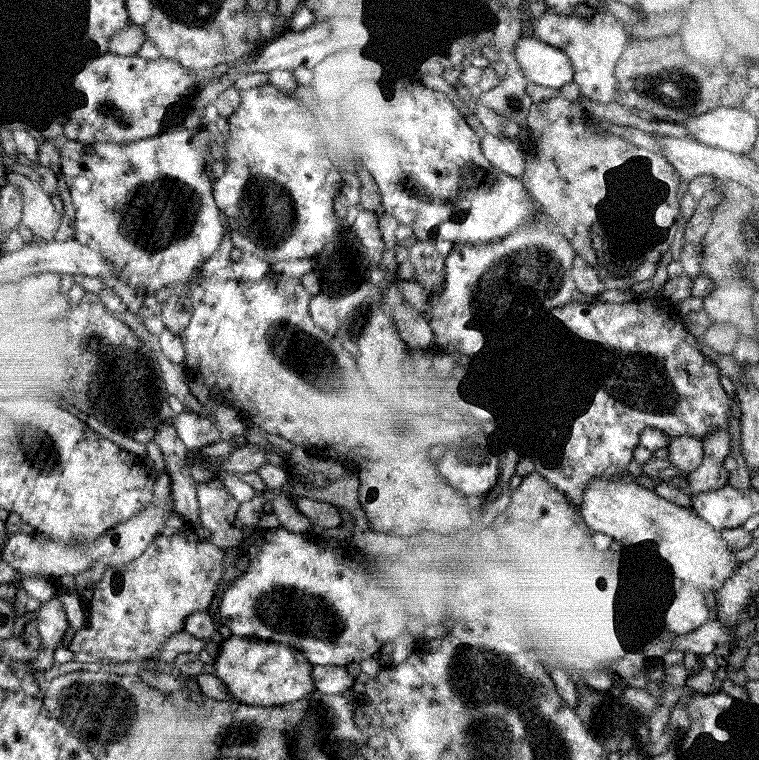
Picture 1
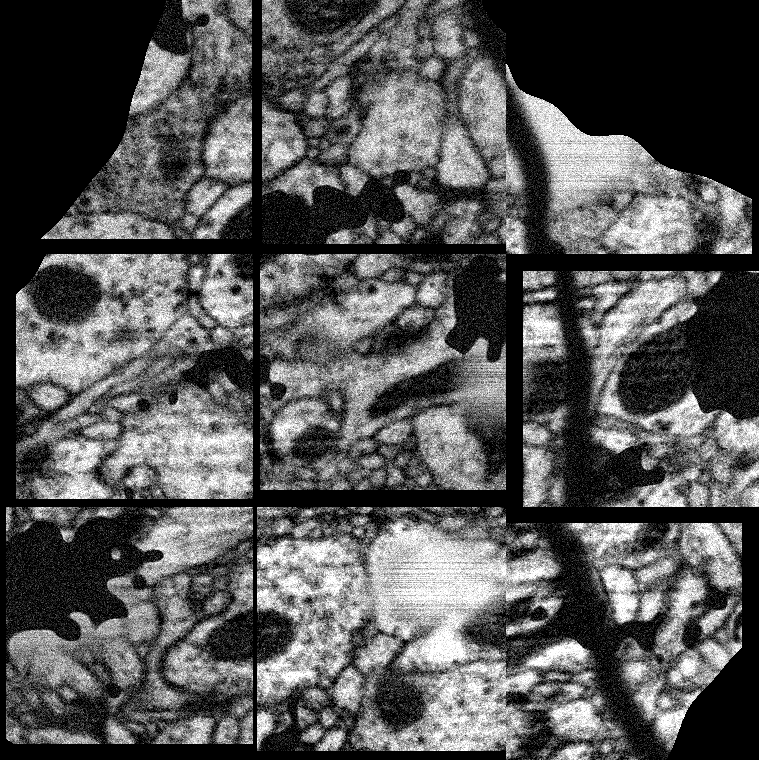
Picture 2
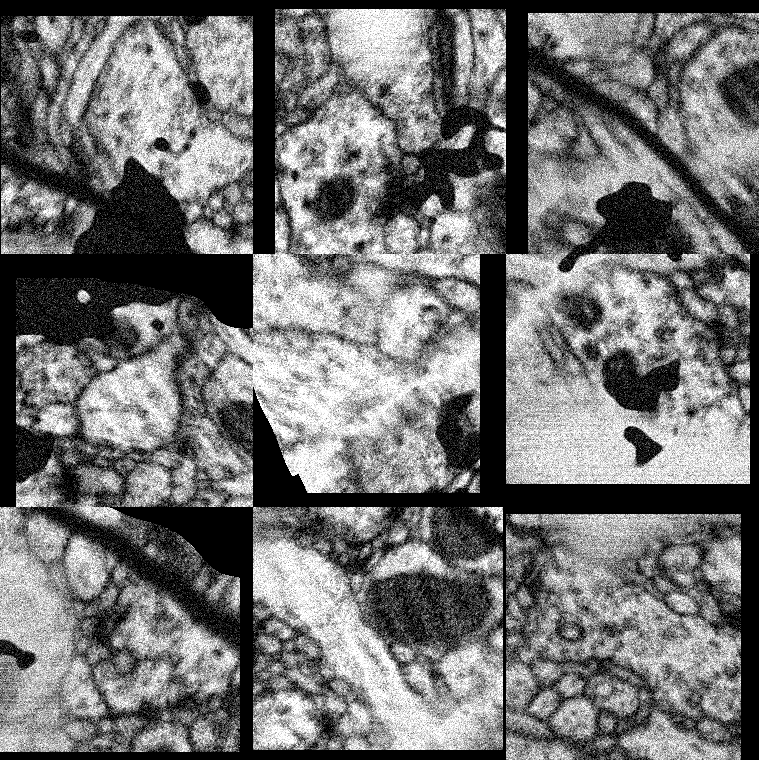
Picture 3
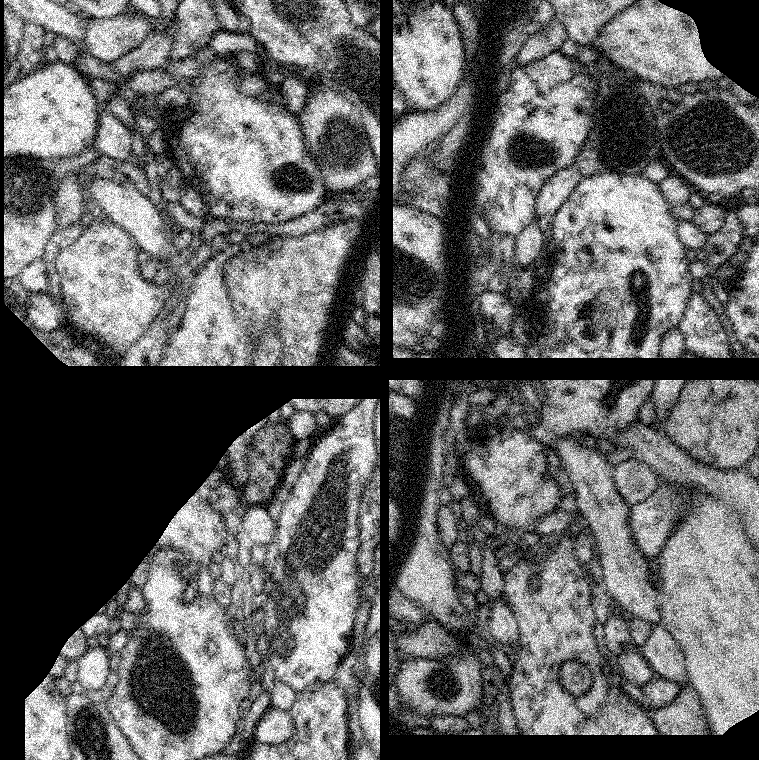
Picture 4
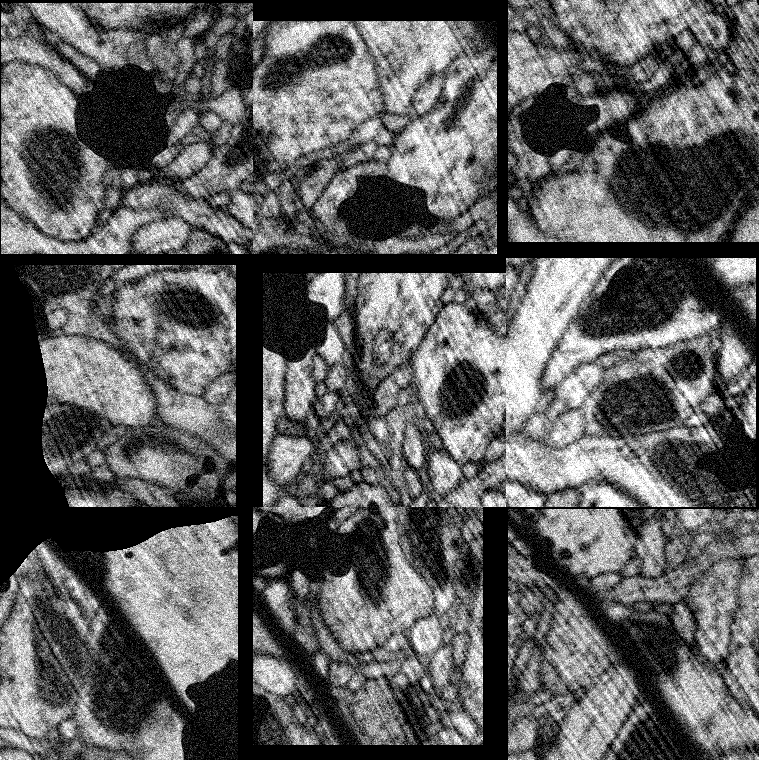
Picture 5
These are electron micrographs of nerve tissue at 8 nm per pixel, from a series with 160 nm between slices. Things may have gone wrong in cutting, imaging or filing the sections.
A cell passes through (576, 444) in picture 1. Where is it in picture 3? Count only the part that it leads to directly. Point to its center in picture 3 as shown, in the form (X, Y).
(679, 654)

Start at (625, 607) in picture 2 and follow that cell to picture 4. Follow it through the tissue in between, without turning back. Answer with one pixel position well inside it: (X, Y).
(554, 195)

